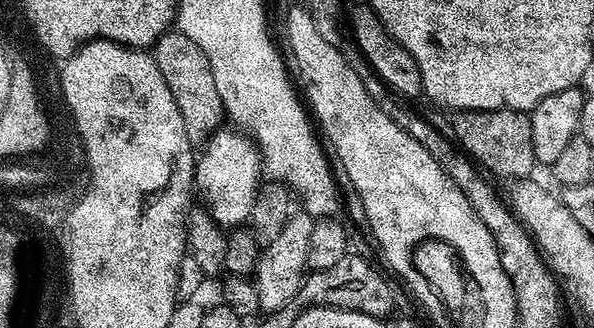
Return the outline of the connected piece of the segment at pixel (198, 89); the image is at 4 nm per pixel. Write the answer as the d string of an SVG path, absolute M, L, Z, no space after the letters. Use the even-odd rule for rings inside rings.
M169 30L155 41L153 55L157 62L157 70L161 70L161 78L169 85L169 90L177 102L177 110L181 110L181 118L185 122L188 141L206 142L214 132L220 131L222 120L225 120L225 109L221 102L221 94L217 94L217 82L213 82L213 70L209 66L209 58L205 58L205 50L178 30Z

